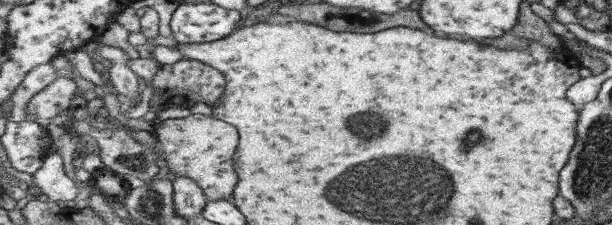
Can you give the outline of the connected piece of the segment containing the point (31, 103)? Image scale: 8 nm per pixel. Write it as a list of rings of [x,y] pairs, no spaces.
[[[60,76],[28,100],[26,110],[34,115],[36,120],[53,120],[72,104],[73,98],[76,96],[76,90],[78,90],[76,82]]]

